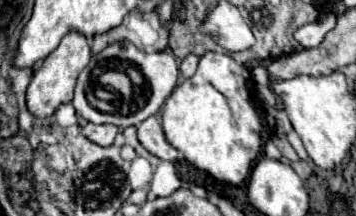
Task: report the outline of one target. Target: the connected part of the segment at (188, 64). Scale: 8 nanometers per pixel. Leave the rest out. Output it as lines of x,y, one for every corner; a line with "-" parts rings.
187,55
187,57
181,61
181,65
179,65
181,75
183,75
185,79
191,77
191,75
195,73
195,69
197,69
197,63
199,63
199,57
197,57
197,55

